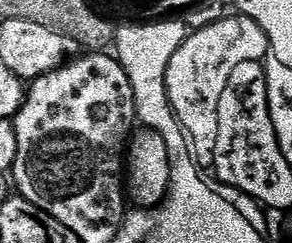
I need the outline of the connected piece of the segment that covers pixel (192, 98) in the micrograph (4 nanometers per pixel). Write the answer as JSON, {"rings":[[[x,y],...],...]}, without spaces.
{"rings":[[[226,21],[226,26],[206,33],[198,33],[178,57],[174,57],[174,65],[170,65],[170,95],[174,97],[174,105],[178,105],[178,113],[182,113],[182,121],[190,125],[190,133],[198,137],[198,153],[202,153],[202,161],[206,161],[206,169],[210,170],[210,157],[219,128],[215,126],[214,113],[211,110],[218,101],[226,78],[236,74],[240,63],[250,61],[250,57],[262,57],[262,49],[266,49],[266,41],[262,41],[262,33],[250,25],[250,21]]]}

